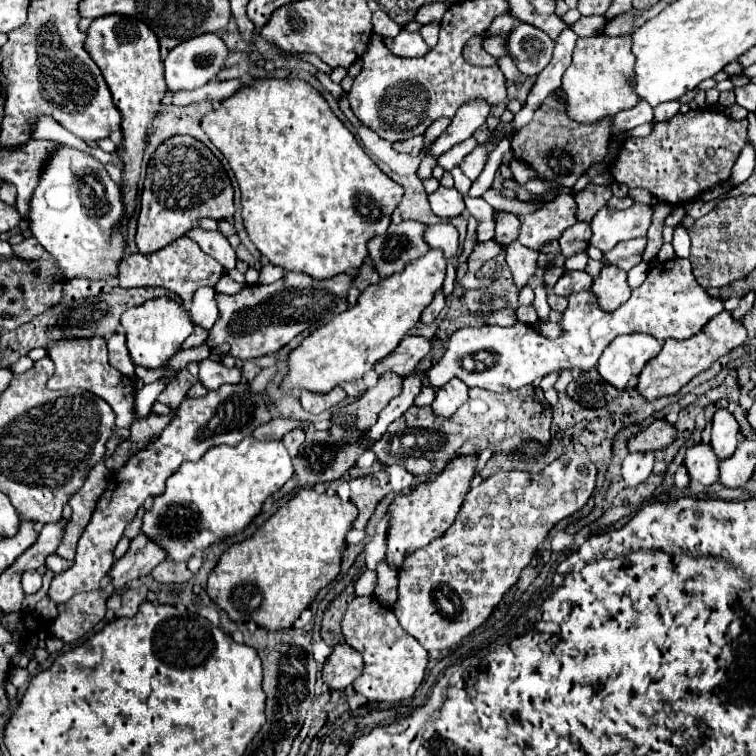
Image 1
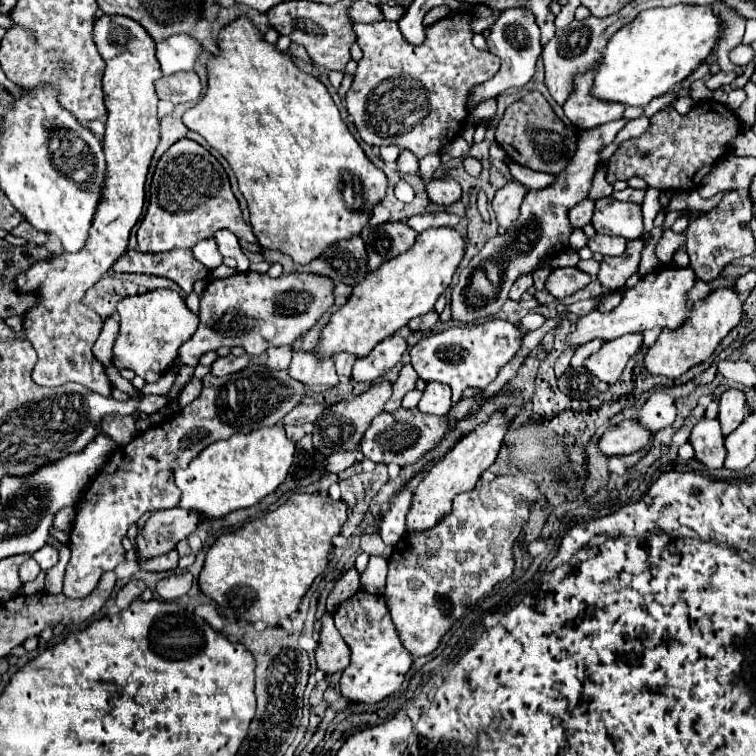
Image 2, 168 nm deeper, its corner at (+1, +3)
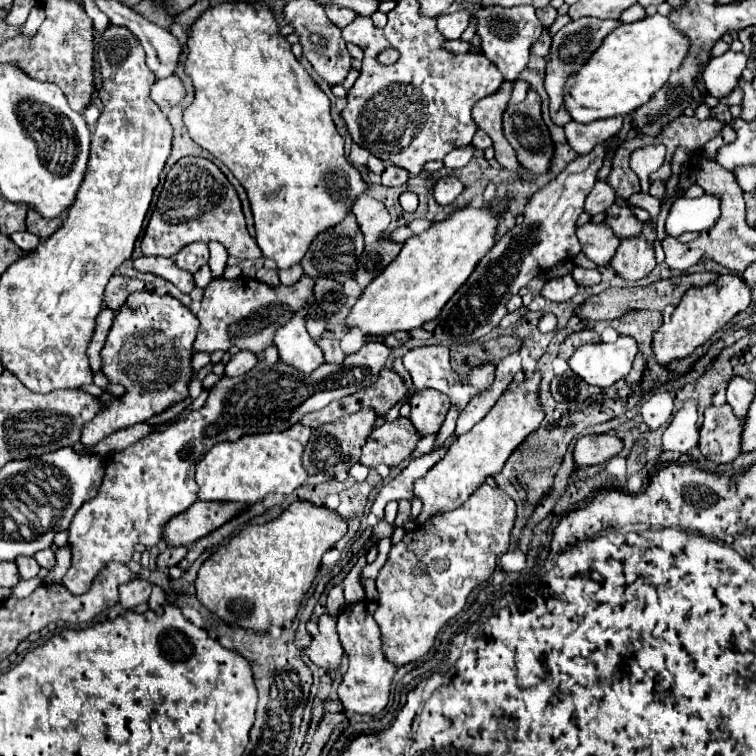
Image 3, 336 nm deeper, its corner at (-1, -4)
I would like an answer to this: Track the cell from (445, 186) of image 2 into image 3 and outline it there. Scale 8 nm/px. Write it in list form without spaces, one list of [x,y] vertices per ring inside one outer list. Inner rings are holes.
[[[444,176],[444,178],[440,178],[438,182],[436,182],[436,186],[434,186],[434,198],[436,198],[436,202],[440,204],[440,206],[448,206],[448,204],[452,204],[456,198],[458,198],[458,194],[464,190],[464,184],[458,180],[458,178],[454,178],[454,176]]]

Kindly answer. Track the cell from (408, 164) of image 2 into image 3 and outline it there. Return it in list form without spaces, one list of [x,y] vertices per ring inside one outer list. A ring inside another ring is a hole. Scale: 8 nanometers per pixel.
[[[386,164],[386,170],[382,174],[382,184],[384,186],[402,186],[408,182],[408,178],[410,178],[408,170],[394,166],[394,164]]]

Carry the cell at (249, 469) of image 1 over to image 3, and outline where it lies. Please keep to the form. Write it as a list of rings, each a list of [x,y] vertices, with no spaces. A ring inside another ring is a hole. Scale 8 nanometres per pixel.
[[[284,432],[250,434],[236,442],[220,442],[196,464],[198,500],[256,504],[272,492],[292,494],[308,480],[308,472],[302,466],[302,450],[304,446]]]

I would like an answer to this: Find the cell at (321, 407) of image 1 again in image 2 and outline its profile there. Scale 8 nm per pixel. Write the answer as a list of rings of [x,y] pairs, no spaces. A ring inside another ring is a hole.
[[[292,349],[292,361],[288,367],[290,375],[302,381],[306,387],[316,391],[318,387],[338,385],[334,361],[330,357],[314,357],[314,351]]]

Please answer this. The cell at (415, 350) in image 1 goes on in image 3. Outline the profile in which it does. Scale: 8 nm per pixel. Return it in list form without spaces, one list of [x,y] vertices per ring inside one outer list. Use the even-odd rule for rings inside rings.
[[[366,342],[356,354],[346,356],[342,366],[324,364],[324,368],[320,368],[320,372],[314,372],[312,376],[304,376],[302,372],[296,372],[296,368],[288,368],[282,362],[276,362],[276,364],[258,362],[244,376],[236,376],[236,378],[224,376],[224,378],[220,378],[212,386],[206,404],[200,410],[194,410],[186,420],[166,428],[164,432],[152,432],[146,438],[128,446],[126,450],[114,452],[112,456],[108,456],[106,474],[104,474],[104,482],[100,486],[100,492],[96,494],[94,500],[88,500],[88,504],[84,504],[84,508],[80,508],[80,512],[76,512],[76,516],[70,522],[68,546],[72,550],[72,566],[66,572],[66,576],[62,578],[62,584],[76,596],[86,594],[90,590],[92,582],[96,580],[96,576],[100,574],[100,570],[106,568],[108,562],[128,564],[132,560],[136,544],[144,544],[148,548],[160,544],[162,526],[172,516],[184,512],[186,508],[190,508],[198,500],[198,496],[196,496],[198,488],[196,488],[196,482],[194,482],[194,464],[200,458],[204,458],[204,454],[214,444],[226,442],[226,440],[234,442],[234,440],[238,440],[246,434],[264,434],[264,432],[284,432],[284,430],[288,430],[304,414],[320,410],[320,408],[328,406],[332,400],[338,400],[338,398],[354,394],[362,388],[368,388],[378,378],[380,370],[386,366],[390,352],[392,350],[384,342]]]

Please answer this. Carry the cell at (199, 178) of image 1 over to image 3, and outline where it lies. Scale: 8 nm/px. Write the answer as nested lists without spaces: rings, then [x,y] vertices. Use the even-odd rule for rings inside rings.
[[[186,156],[178,160],[166,174],[154,212],[148,220],[140,248],[144,256],[176,256],[184,246],[192,242],[222,242],[230,256],[236,258],[262,258],[262,250],[248,234],[242,206],[236,190],[224,176],[224,172],[206,158]]]

